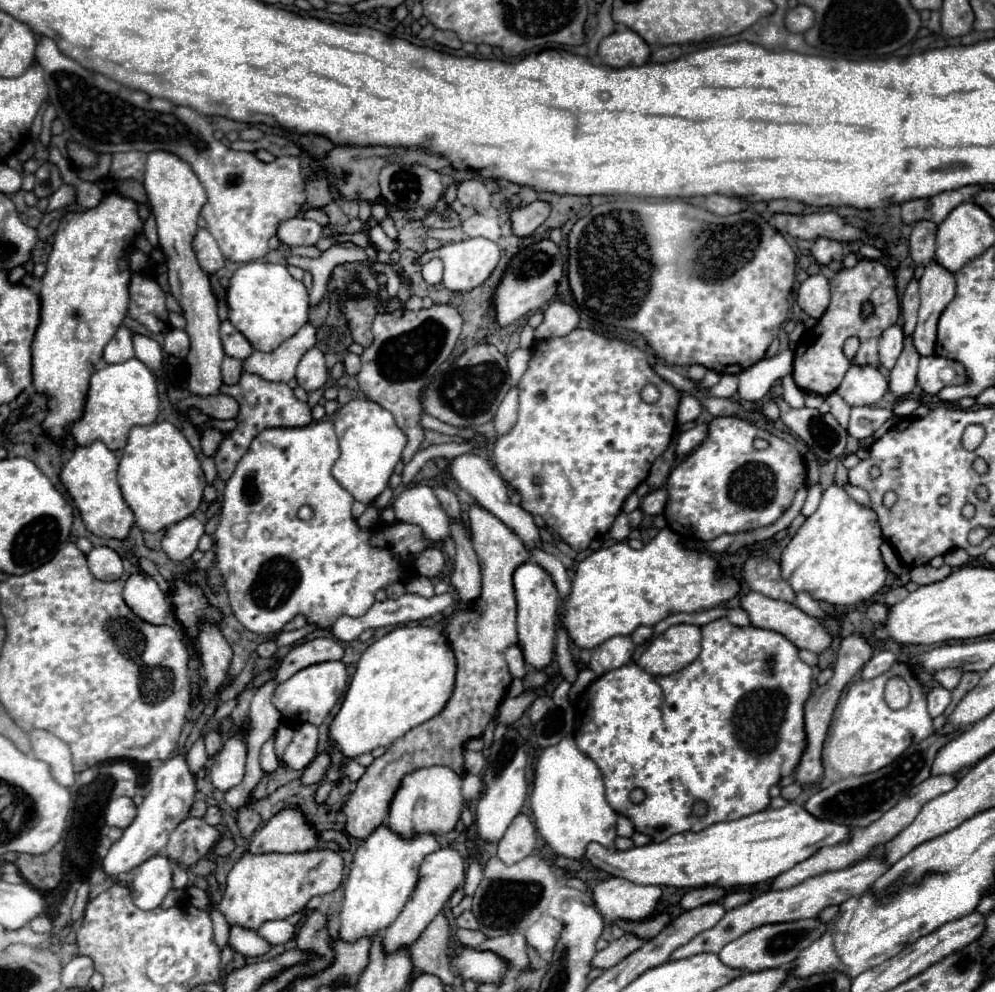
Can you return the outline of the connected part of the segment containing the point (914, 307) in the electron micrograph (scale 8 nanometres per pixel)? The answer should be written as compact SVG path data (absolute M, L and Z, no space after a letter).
M911 282L901 298L901 312L903 312L903 330L907 336L913 336L917 324L917 310L919 310L919 292L915 290L917 282Z

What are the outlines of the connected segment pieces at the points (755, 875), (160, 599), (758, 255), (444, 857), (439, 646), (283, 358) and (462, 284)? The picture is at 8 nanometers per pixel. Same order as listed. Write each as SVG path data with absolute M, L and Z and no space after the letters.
M789 802L777 810L767 808L739 820L713 824L701 832L675 834L665 842L651 842L625 852L607 850L593 842L587 848L587 858L603 872L645 886L697 888L701 884L717 884L723 888L739 888L775 880L779 874L791 870L791 866L811 858L811 854L823 846L837 846L839 842L847 842L847 838L851 838L849 826L819 822L819 818L811 818L803 806Z
M133 574L125 582L123 598L127 606L145 622L149 624L165 624L169 614L169 604L161 588L151 576L145 574Z
M613 200L613 202L595 206L585 218L575 222L569 234L569 284L579 310L591 316L593 320L643 334L649 346L655 350L655 354L667 364L679 364L679 366L701 364L719 374L739 374L745 368L754 365L766 356L771 342L777 338L775 334L779 334L781 326L787 320L793 280L795 280L795 252L785 242L785 238L767 224L763 216L753 214L749 210L743 210L731 216L717 216L685 200L659 200L657 210L655 206L647 206L647 200Z
M439 848L437 852L429 854L419 868L419 882L411 894L411 898L407 900L405 908L401 910L401 914L397 916L397 920L383 930L381 938L383 938L383 946L385 952L395 952L403 946L413 944L419 934L427 928L427 924L441 912L443 904L449 900L449 896L461 886L461 882L465 880L465 862L461 858L461 854L453 848Z
M407 624L391 630L363 652L357 664L357 672L351 678L349 690L345 694L343 706L331 722L331 740L347 758L357 758L365 752L375 750L377 746L391 746L393 740L401 738L411 728L431 720L443 710L447 698L451 698L455 688L455 670L455 654L451 650L451 644L447 642L445 632L439 626Z
M305 324L295 336L291 336L289 340L285 340L277 350L265 354L265 352L253 352L249 358L243 360L243 370L249 374L257 374L263 380L269 382L289 382L291 378L295 378L295 370L299 360L303 358L303 354L315 346L315 328L311 324Z
M469 238L469 240L463 240L463 242L453 242L453 244L447 244L447 246L441 246L437 250L429 250L421 256L415 258L417 264L425 264L433 258L441 258L443 260L443 286L447 290L453 290L453 292L471 292L473 288L481 286L489 276L491 272L495 270L497 262L499 262L499 256L501 256L501 250L495 242L487 240L487 238Z

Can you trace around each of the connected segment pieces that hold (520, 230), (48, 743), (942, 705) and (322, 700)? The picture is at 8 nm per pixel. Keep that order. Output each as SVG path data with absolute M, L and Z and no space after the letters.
M507 200L503 204L509 208L513 234L519 238L531 236L551 214L551 204L547 200L535 200L527 206L515 206L515 208L511 208Z
M33 730L31 748L33 748L35 758L49 764L49 770L51 770L51 776L55 778L55 782L59 782L61 786L73 786L75 772L73 772L71 752L63 740L59 740L57 736L53 736L45 730Z
M941 686L931 688L929 694L927 694L927 706L929 706L931 718L941 716L945 712L945 708L949 706L949 702L951 702L951 692L949 690L945 690Z
M341 660L321 662L321 664L313 664L313 666L299 670L293 678L279 684L273 694L273 704L283 714L285 724L295 726L301 722L311 722L319 726L329 716L331 708L335 706L339 696L345 692L345 688L347 688L345 664Z

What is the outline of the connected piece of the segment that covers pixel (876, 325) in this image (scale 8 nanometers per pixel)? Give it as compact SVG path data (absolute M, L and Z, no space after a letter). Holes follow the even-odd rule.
M861 258L853 268L843 268L831 280L831 304L825 314L817 320L817 324L801 336L795 346L795 362L793 362L793 380L805 392L815 392L827 396L839 388L845 372L851 366L875 366L879 368L879 354L877 342L889 326L897 324L899 320L899 296L897 296L897 282L889 268L885 268L877 260ZM871 304L873 312L863 316L863 306ZM851 336L861 340L859 352L853 360L843 354L843 342Z

